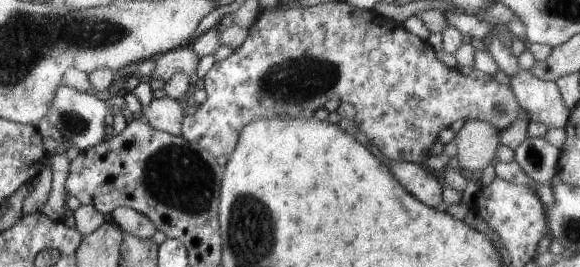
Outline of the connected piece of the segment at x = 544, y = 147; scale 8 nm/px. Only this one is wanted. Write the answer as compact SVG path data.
M527 136L524 142L520 143L520 146L515 150L515 157L515 161L524 170L524 173L531 178L532 183L551 184L552 177L558 174L561 153L559 149L543 137Z

